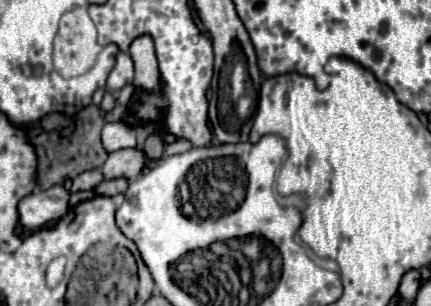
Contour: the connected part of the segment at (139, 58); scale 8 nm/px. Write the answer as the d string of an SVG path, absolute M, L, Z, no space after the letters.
M148 34L138 36L130 44L128 54L132 56L134 70L136 70L134 86L156 92L160 88L160 72L158 72L158 62L156 62L156 56L154 56L152 38Z

